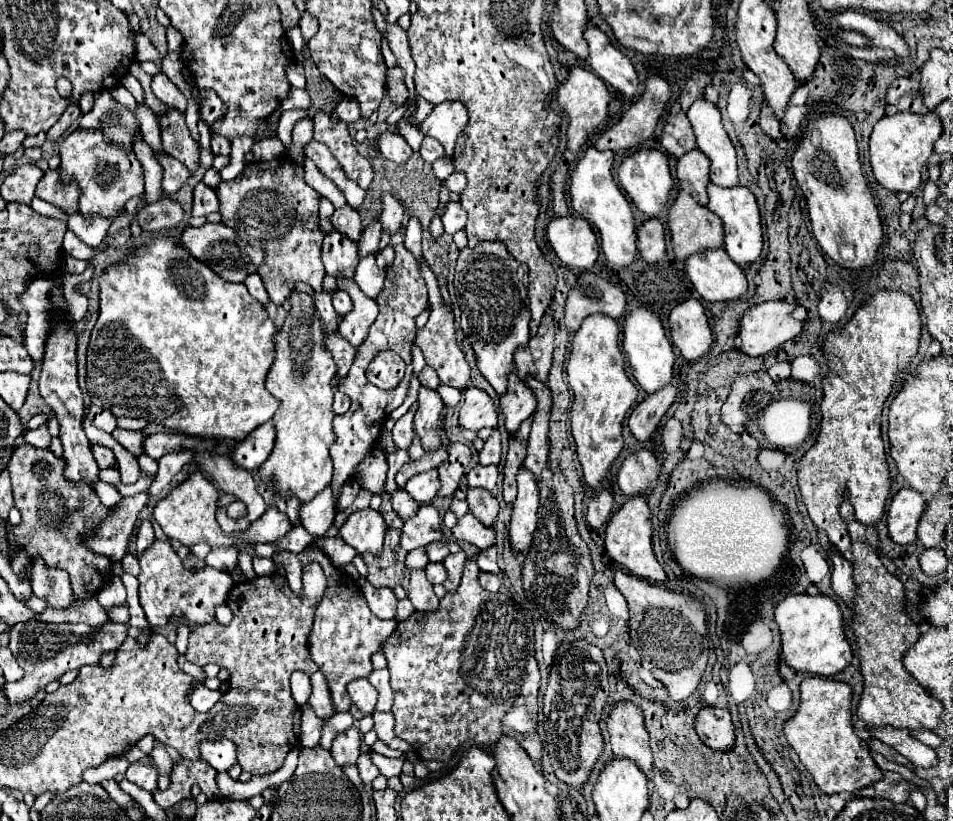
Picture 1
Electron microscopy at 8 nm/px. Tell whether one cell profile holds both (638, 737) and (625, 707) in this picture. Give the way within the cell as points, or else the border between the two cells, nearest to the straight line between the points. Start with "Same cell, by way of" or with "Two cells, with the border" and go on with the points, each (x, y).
Same cell, by way of (630, 723)

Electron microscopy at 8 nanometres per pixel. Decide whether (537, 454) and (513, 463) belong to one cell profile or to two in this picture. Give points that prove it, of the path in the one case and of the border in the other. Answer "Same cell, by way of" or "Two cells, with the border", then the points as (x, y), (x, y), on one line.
Two cells, with the border (522, 467), (522, 464), (525, 460), (525, 455), (527, 453), (527, 443), (531, 432), (532, 417)

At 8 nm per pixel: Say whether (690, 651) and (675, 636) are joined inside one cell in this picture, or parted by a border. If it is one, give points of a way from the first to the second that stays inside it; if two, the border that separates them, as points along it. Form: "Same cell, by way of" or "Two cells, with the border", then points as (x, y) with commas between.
Same cell, by way of (685, 643)

